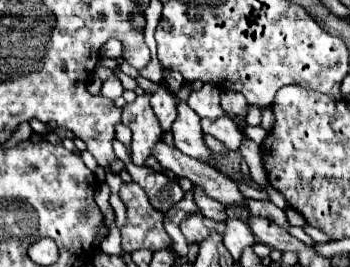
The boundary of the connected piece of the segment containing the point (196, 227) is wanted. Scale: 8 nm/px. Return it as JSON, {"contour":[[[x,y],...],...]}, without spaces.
{"contour":[[[193,213],[189,215],[185,221],[183,221],[183,235],[187,239],[187,245],[193,245],[193,243],[201,243],[203,239],[209,237],[211,231],[217,231],[217,233],[225,233],[225,223],[215,223],[211,219],[205,219],[201,213]]]}

